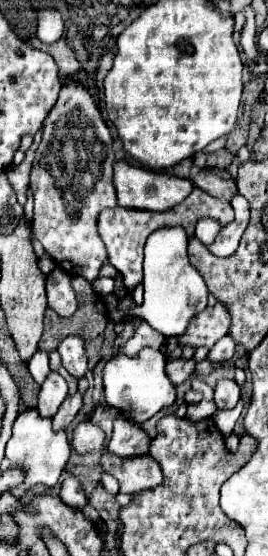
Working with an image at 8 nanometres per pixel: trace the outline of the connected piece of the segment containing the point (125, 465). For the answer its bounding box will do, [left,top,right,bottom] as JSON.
[102,452,162,494]

